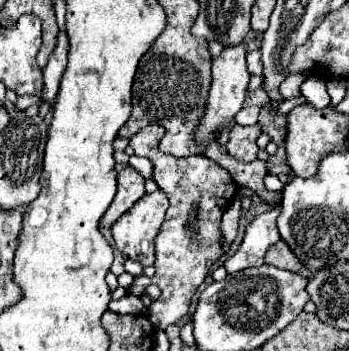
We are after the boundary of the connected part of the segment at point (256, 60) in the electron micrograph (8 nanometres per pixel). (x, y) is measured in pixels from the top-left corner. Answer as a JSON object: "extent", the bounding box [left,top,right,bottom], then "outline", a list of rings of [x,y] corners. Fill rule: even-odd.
{"extent":[246,50,264,80],"outline":[[[252,50],[246,54],[246,60],[248,60],[248,72],[250,74],[256,74],[264,80],[264,64],[262,64],[262,56],[260,56],[260,50]]]}

